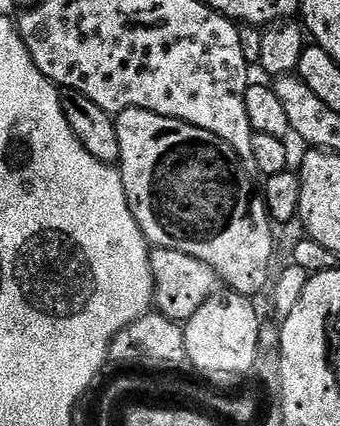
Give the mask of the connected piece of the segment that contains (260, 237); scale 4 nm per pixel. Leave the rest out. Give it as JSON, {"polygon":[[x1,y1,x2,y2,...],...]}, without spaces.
{"polygon":[[129,109,117,114,116,135,120,139,120,172,122,174,126,198,130,204,130,210,136,219,136,223,142,229,142,234,146,236,147,242,151,246,160,249,184,251,184,255,192,255,196,259,200,259,205,265,212,267,225,284,227,281,230,284,229,288,235,293,255,295,254,293,260,292,265,287,266,280,268,280,268,285,268,282,271,280,270,264,273,263,274,259,276,260,276,229,270,220,270,213,266,210,265,196,259,190,258,193,254,190,254,181,246,174,247,166,236,155,236,151,232,151,232,147,228,147,228,143,224,143,224,139,220,139,212,131,204,131,200,127,190,125,180,119,156,115,147,109]]}

